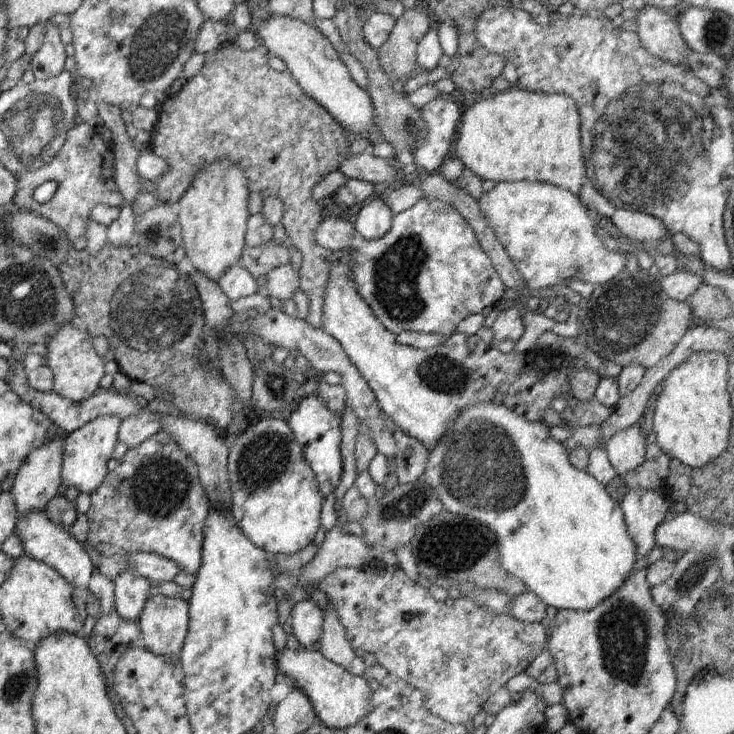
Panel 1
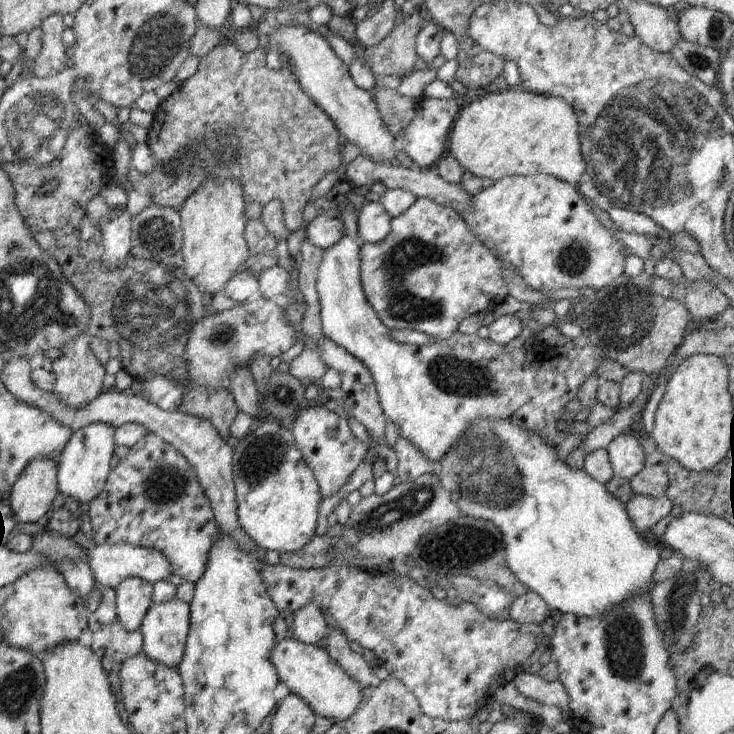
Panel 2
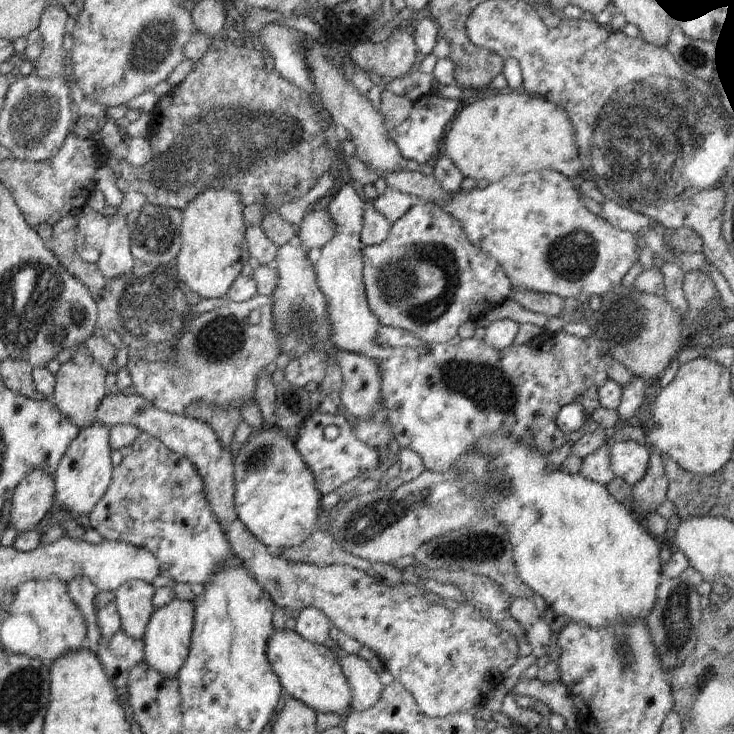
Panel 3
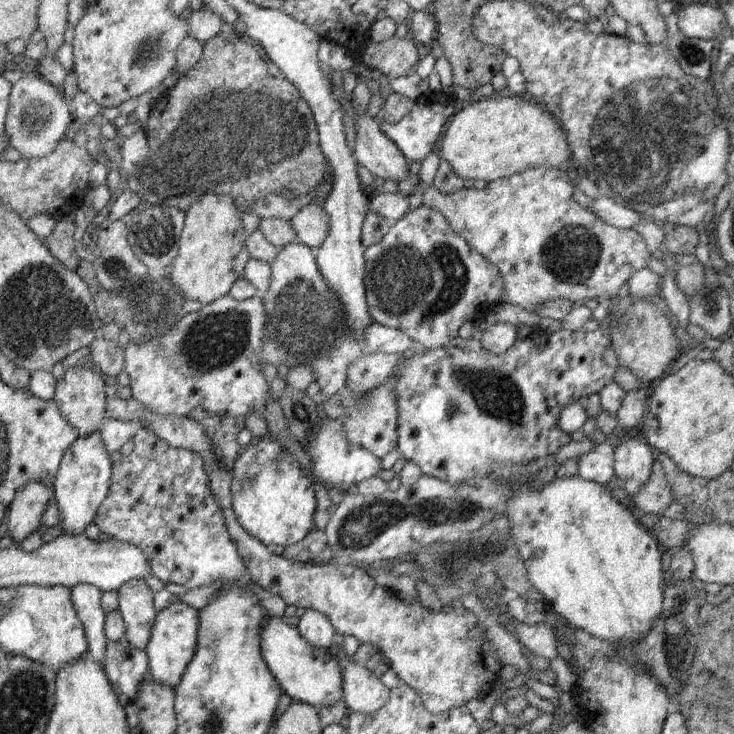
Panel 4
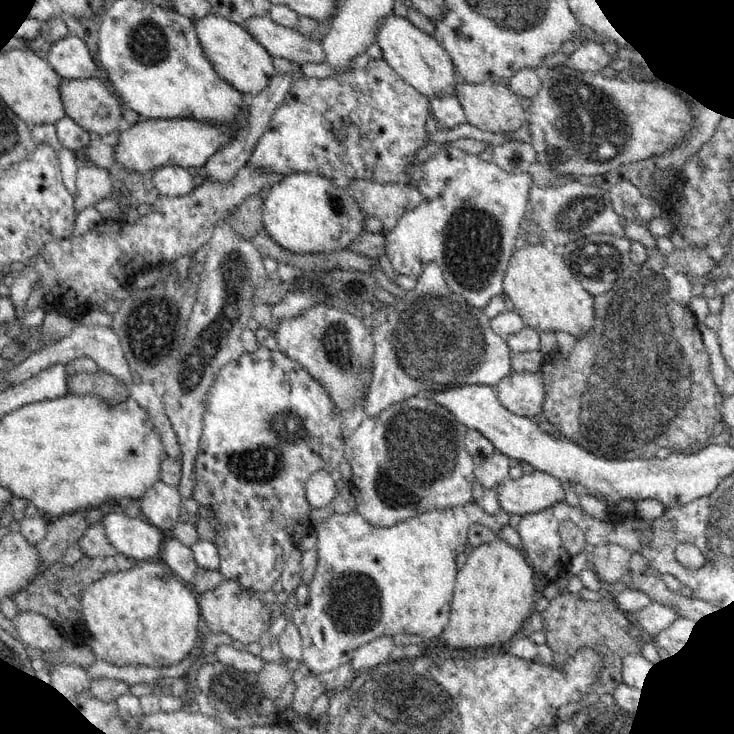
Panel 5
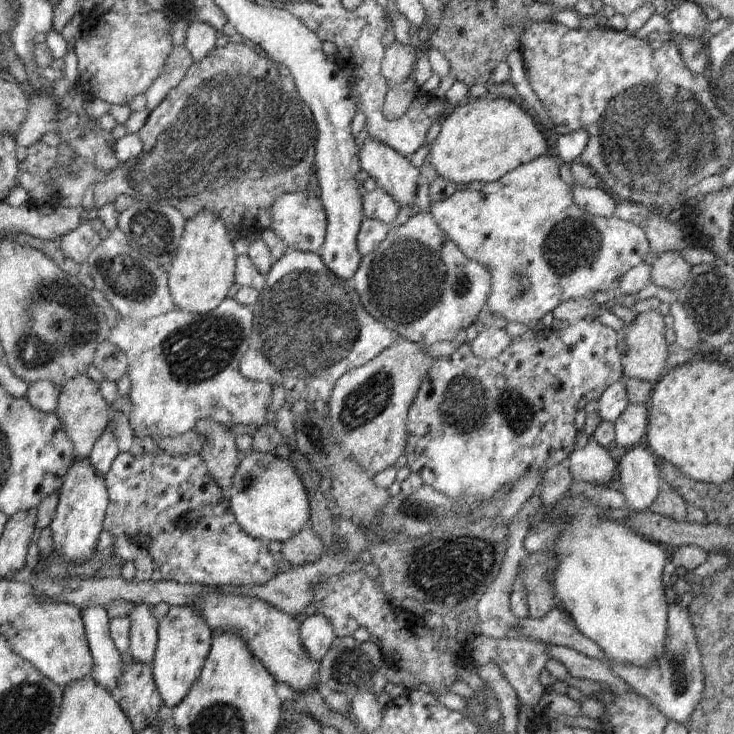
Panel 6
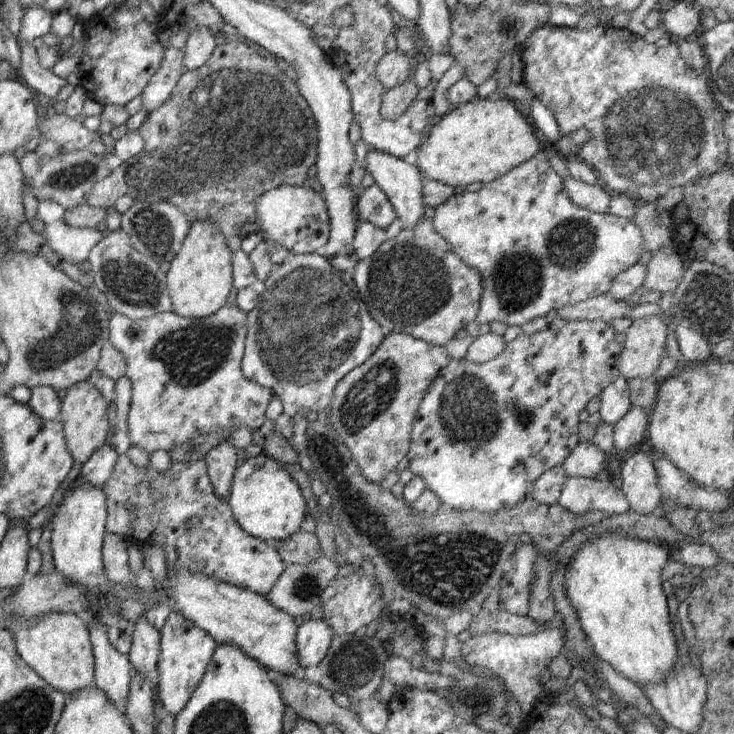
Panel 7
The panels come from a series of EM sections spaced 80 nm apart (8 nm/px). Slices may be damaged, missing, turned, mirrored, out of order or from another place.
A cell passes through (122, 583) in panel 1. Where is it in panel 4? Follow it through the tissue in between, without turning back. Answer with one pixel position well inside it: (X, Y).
(136, 602)

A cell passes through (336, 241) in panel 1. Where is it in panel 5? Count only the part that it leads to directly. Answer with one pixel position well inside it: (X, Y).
(522, 394)

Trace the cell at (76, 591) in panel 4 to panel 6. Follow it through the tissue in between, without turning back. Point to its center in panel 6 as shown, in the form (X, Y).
(107, 662)

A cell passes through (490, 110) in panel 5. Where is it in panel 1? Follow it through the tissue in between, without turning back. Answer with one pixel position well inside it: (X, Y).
(77, 369)

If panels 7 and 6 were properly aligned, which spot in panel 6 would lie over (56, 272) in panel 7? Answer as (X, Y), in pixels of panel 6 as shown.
(56, 272)

